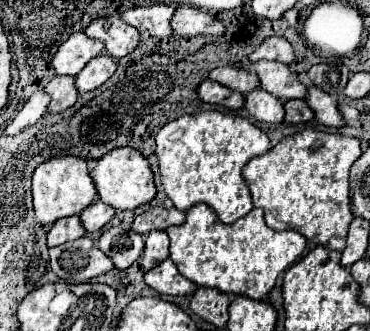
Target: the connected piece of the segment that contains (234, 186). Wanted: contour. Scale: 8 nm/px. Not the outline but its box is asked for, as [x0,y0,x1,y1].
[155,110,269,224]

